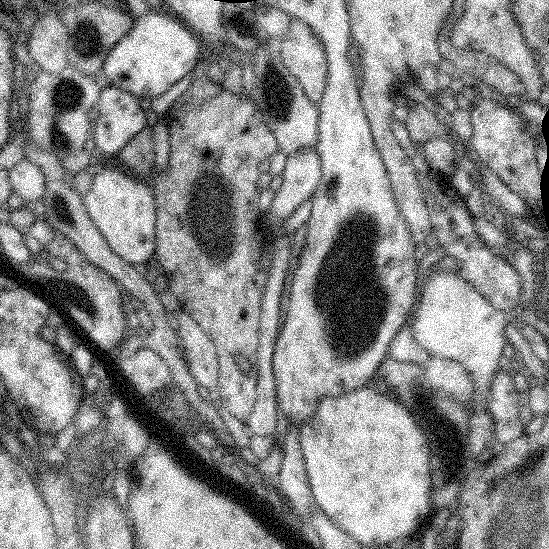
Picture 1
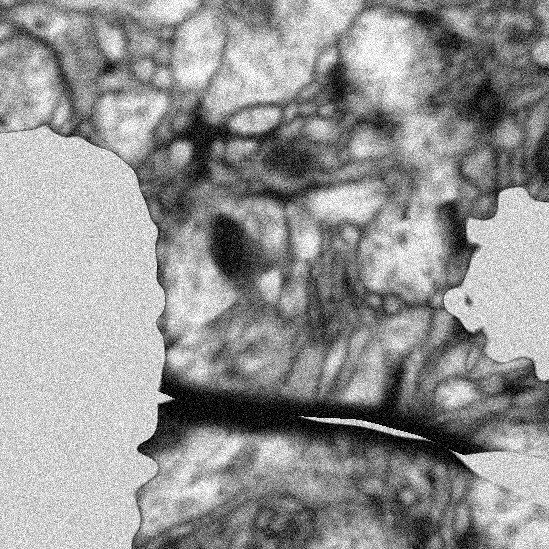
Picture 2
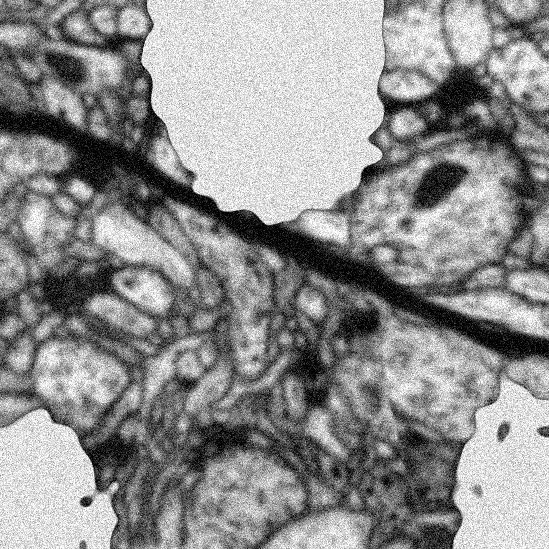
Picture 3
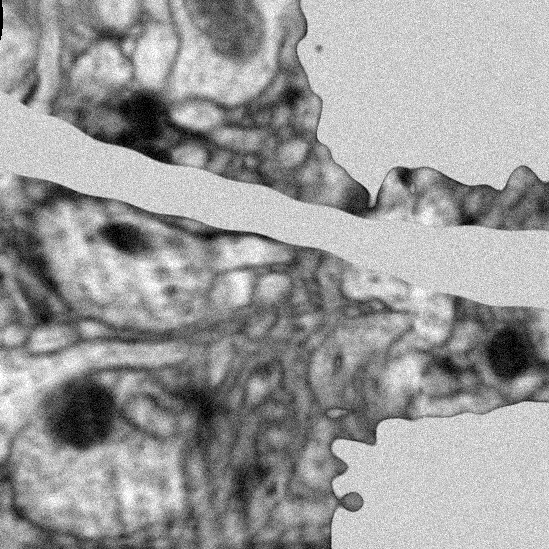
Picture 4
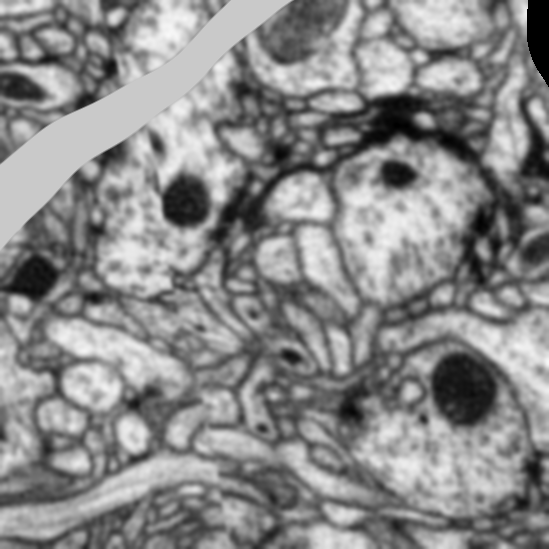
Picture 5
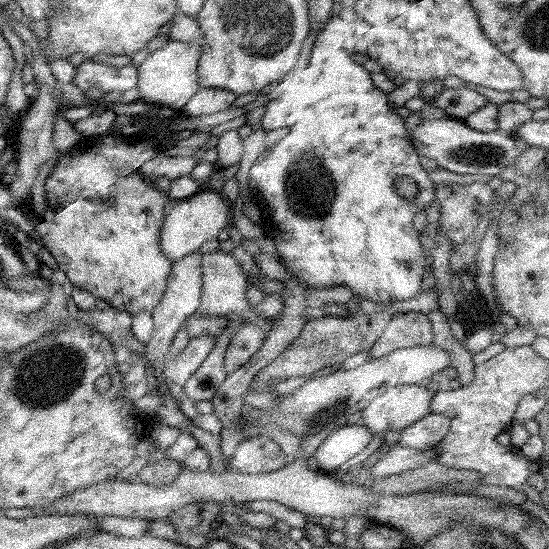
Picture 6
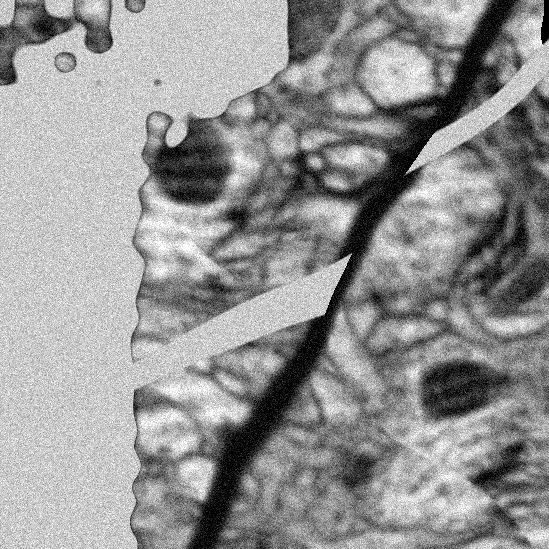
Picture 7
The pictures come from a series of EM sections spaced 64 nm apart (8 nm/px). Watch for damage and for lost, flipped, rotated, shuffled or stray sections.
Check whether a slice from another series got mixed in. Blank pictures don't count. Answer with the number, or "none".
1

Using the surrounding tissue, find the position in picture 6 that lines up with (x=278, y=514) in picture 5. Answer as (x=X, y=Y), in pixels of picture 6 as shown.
(x=190, y=547)

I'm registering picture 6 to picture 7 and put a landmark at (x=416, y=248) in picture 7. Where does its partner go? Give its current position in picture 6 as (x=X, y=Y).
(x=92, y=248)

